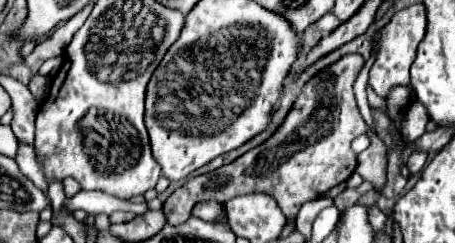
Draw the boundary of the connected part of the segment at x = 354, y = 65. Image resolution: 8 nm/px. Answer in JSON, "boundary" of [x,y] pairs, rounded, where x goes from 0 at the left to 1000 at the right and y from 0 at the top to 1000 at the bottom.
{"boundary":[[[760,222],[752,247],[743,247],[738,263],[730,263],[712,296],[703,296],[695,321],[686,321],[668,354],[668,370],[655,395],[646,444],[629,477],[624,510],[607,535],[607,551],[593,576],[585,576],[567,609],[554,609],[549,626],[541,626],[536,642],[527,642],[510,675],[497,675],[497,683],[488,683],[470,708],[457,708],[448,724],[418,733],[409,757],[400,757],[391,782],[378,790],[378,807],[360,840],[369,922],[391,930],[391,922],[409,914],[422,881],[422,856],[444,823],[479,823],[479,831],[492,840],[492,831],[501,831],[519,807],[554,798],[554,790],[598,798],[598,815],[611,831],[620,881],[629,897],[646,897],[668,831],[695,823],[708,790],[734,774],[738,757],[760,749],[782,691],[782,634],[774,626],[769,593],[782,560],[804,551],[804,510],[800,510],[800,494],[787,461],[782,403],[778,403],[778,379],[774,379],[774,354],[778,354],[796,280],[800,280],[800,239],[791,222]]]}

